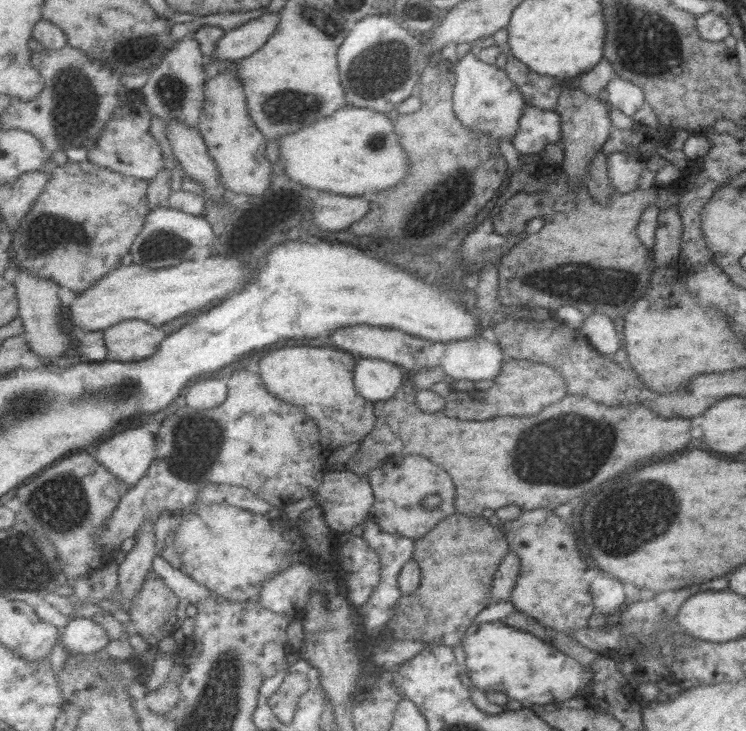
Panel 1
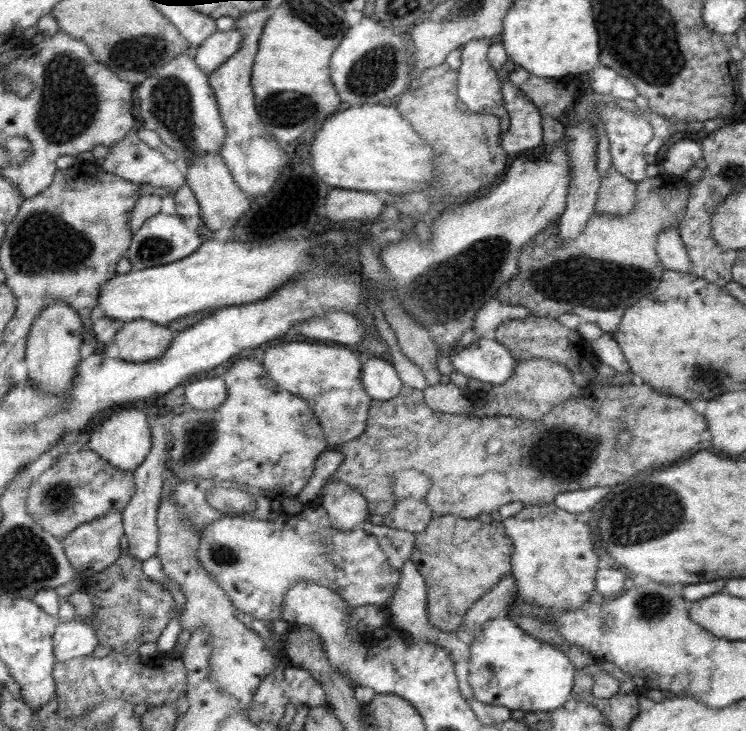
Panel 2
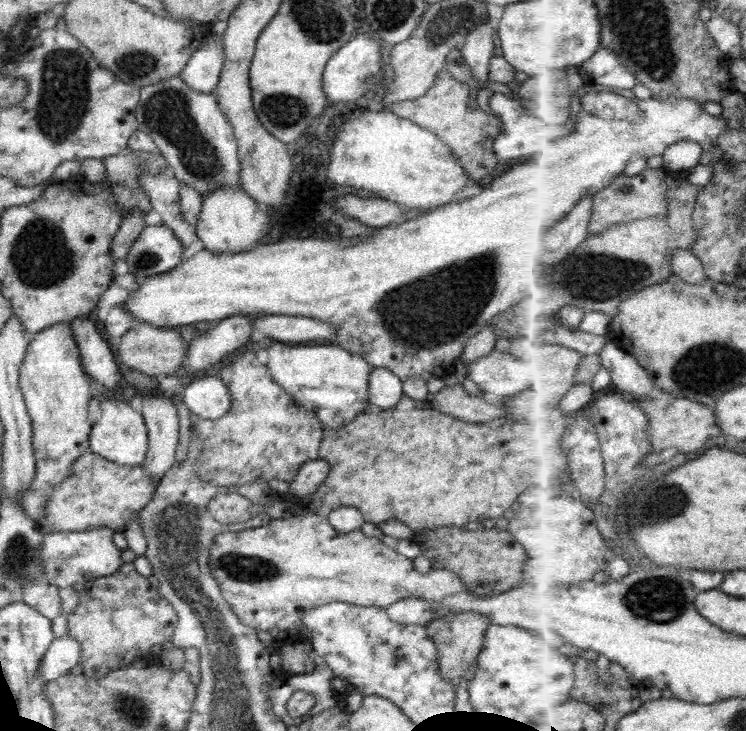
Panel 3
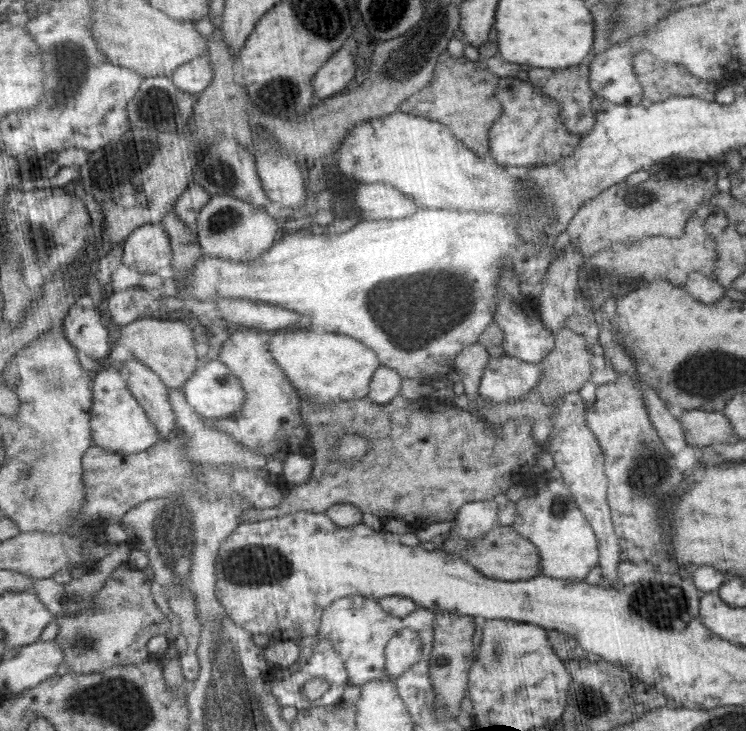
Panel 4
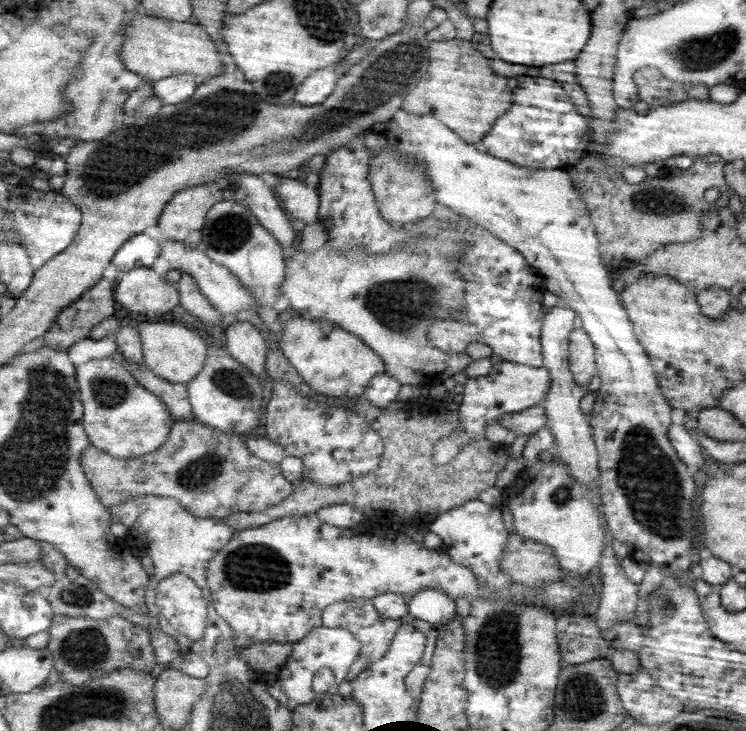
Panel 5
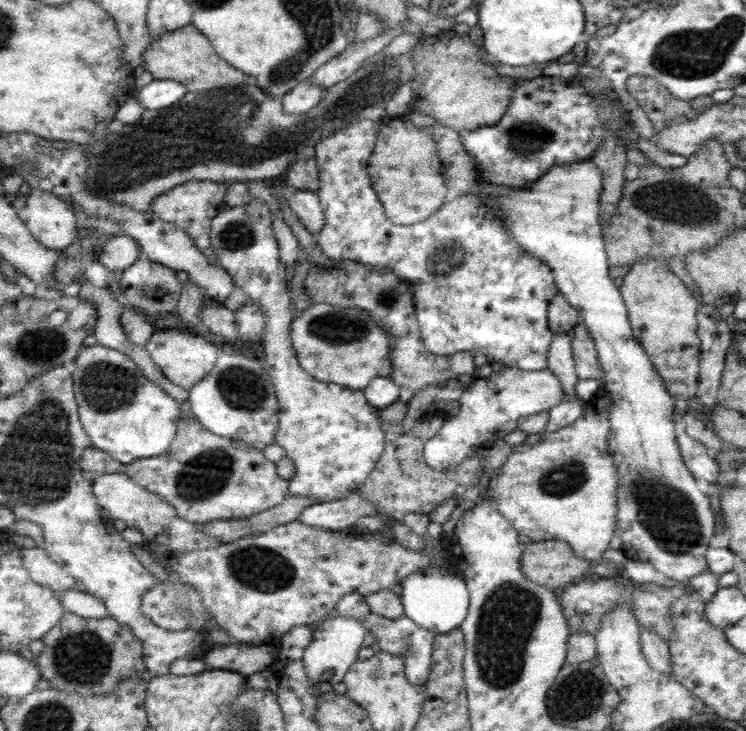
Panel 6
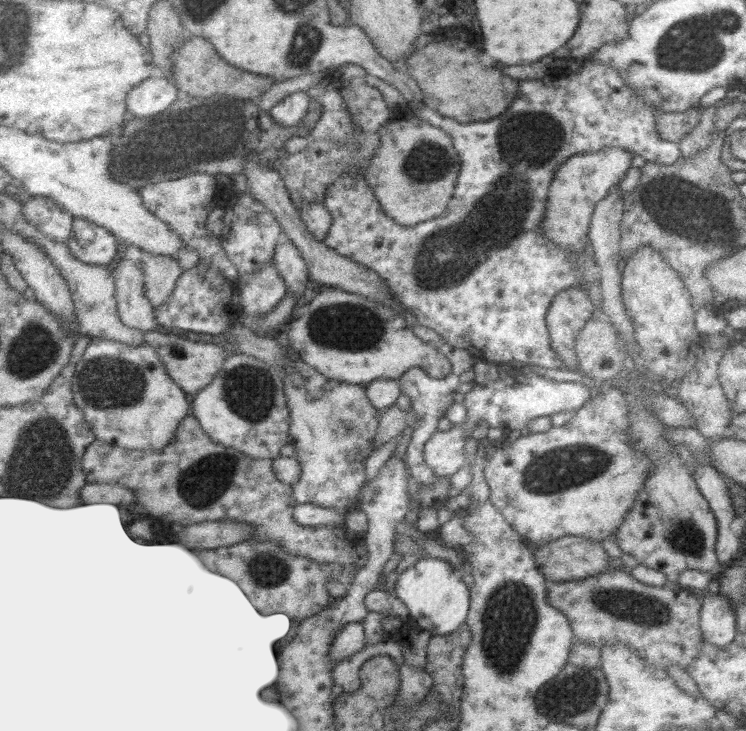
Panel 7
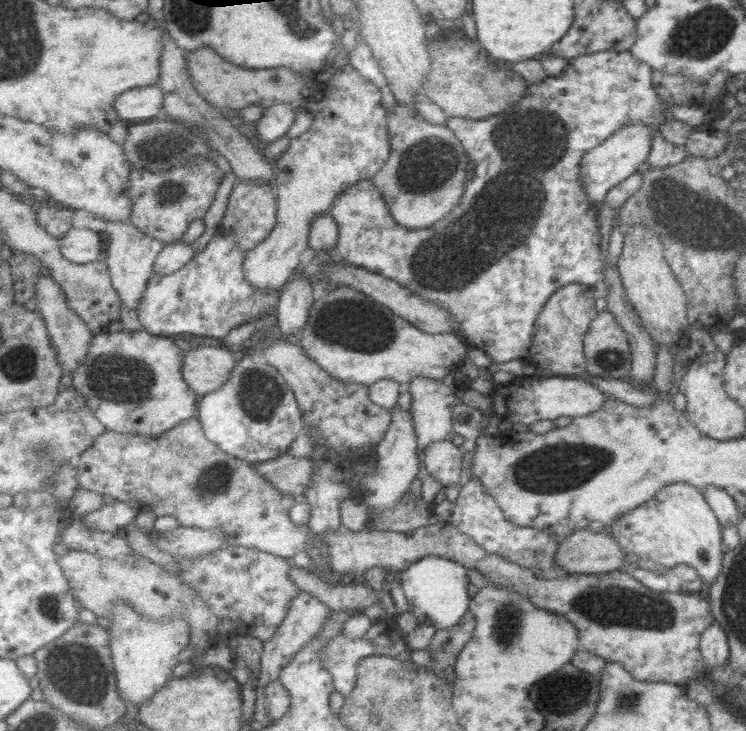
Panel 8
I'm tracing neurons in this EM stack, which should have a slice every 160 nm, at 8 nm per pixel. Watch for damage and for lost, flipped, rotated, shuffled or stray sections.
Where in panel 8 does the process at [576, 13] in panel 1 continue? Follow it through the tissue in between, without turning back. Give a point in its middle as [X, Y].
[520, 7]

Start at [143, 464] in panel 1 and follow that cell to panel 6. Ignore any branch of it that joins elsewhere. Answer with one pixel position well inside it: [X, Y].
[126, 415]

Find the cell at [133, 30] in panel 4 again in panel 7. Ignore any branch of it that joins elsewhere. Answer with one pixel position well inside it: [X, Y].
[199, 70]

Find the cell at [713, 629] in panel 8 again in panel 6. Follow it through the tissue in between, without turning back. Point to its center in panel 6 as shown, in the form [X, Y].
[729, 605]

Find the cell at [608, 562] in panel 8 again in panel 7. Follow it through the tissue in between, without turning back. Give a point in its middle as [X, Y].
[569, 558]

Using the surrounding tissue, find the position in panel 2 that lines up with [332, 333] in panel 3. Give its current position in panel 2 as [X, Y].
[332, 327]

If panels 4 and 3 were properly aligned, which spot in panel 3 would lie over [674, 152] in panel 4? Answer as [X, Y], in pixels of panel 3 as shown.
[674, 146]

